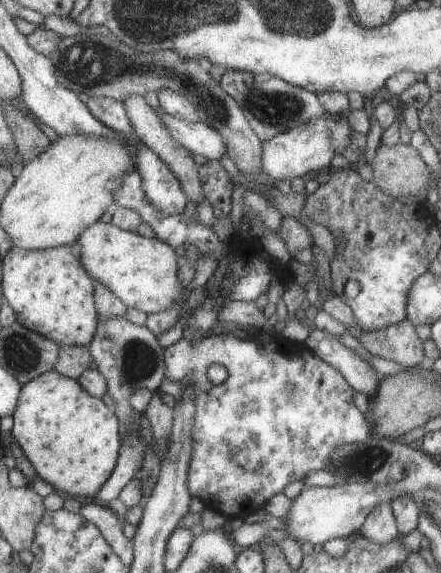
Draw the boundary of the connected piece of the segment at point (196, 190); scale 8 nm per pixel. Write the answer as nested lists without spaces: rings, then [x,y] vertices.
[[[132,96],[132,98],[128,98],[125,104],[130,120],[132,120],[134,128],[136,128],[136,136],[142,140],[142,143],[146,142],[172,168],[172,172],[176,172],[176,176],[183,182],[184,192],[188,194],[191,202],[196,203],[196,205],[206,202],[207,198],[200,181],[199,166],[194,162],[194,154],[190,153],[190,150],[187,150],[178,140],[174,139],[174,136],[170,134],[170,130],[162,124],[162,119],[160,120],[156,110],[146,102],[144,96]]]

